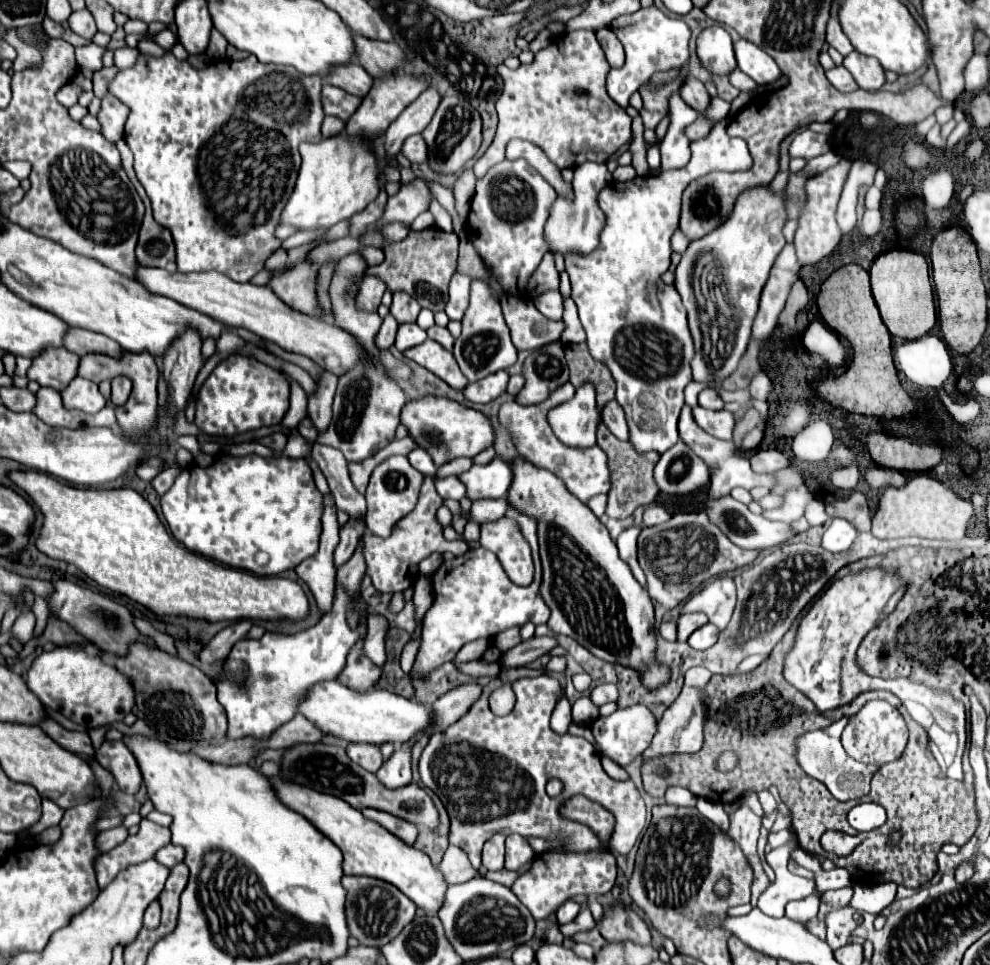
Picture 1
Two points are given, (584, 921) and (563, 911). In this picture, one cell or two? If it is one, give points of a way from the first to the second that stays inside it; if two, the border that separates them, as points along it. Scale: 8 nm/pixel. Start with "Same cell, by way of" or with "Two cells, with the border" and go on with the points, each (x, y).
Two cells, with the border (558, 925), (565, 925), (569, 922), (572, 922), (577, 917), (577, 914), (579, 914), (579, 912), (582, 910), (582, 907), (584, 905)

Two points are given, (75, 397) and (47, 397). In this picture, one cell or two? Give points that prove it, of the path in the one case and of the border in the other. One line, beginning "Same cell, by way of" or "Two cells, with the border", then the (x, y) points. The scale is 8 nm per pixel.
Two cells, with the border (60, 393), (63, 406), (67, 410), (80, 410), (85, 414), (96, 414), (107, 405)

